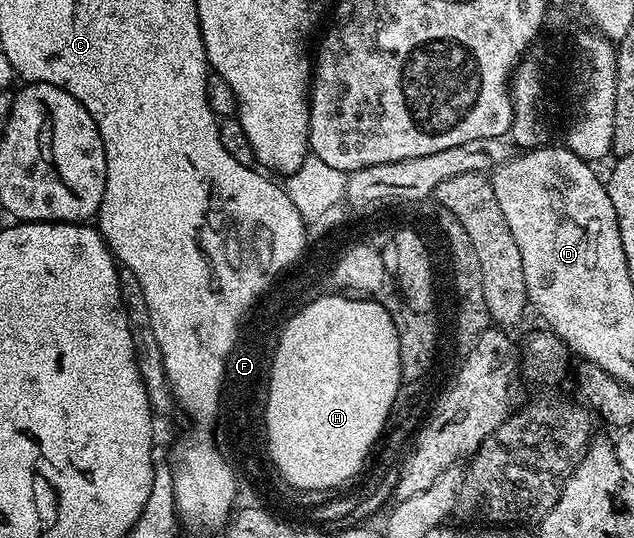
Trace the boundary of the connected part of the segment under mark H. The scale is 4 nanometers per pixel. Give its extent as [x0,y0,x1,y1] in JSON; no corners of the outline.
[269,295,397,491]

